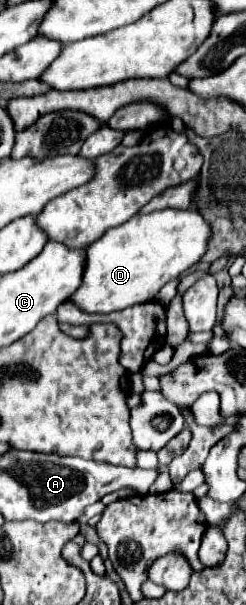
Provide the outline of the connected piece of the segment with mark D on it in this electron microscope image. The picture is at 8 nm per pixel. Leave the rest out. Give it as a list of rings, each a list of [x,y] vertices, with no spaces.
[[[196,207],[190,209],[162,209],[148,215],[134,215],[130,221],[126,221],[120,227],[108,229],[96,243],[92,243],[86,249],[86,273],[82,279],[82,285],[78,291],[70,297],[80,303],[86,311],[94,313],[108,313],[108,311],[120,311],[124,307],[132,307],[132,303],[144,303],[148,299],[154,299],[156,293],[174,277],[186,273],[194,265],[200,263],[202,255],[208,249],[208,241],[212,237],[210,223],[198,213]]]

